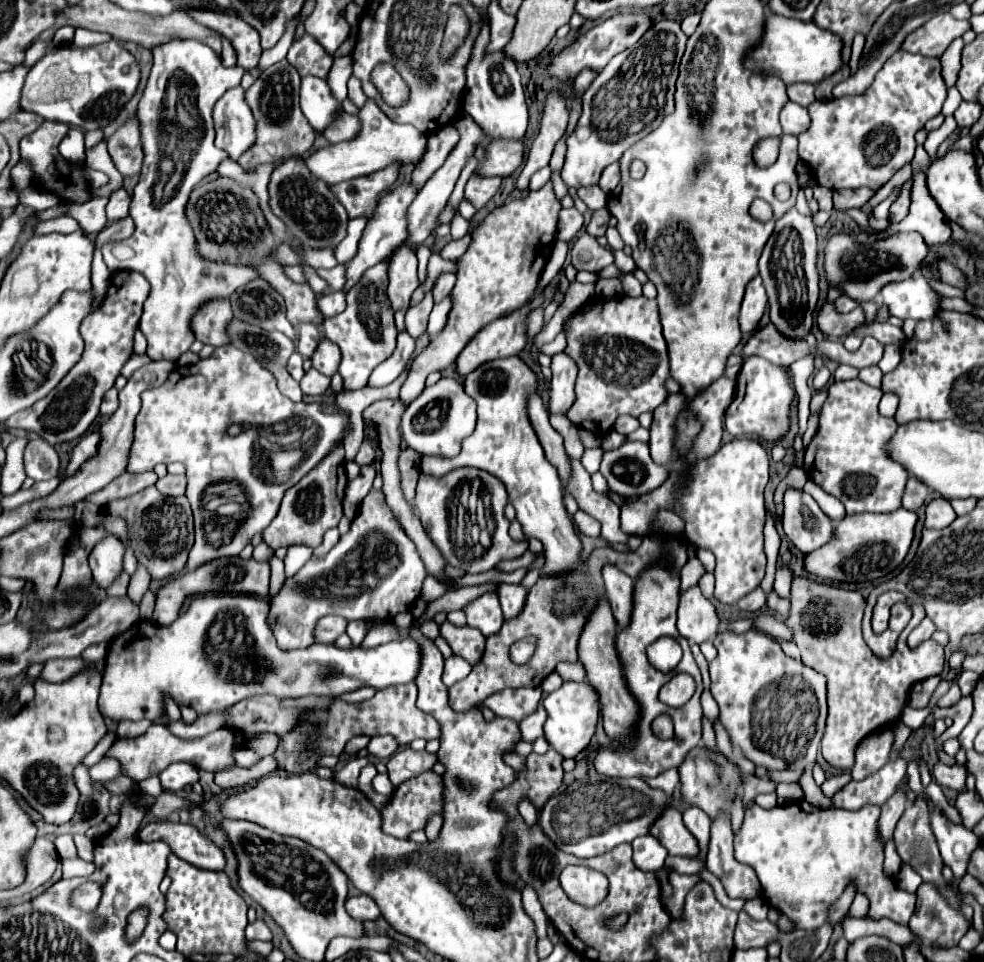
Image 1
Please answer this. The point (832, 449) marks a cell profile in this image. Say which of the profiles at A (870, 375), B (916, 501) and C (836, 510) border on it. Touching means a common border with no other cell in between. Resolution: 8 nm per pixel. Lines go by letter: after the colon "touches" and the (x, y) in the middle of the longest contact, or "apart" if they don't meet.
A: touches (869, 384)
B: touches (904, 490)
C: touches (829, 494)

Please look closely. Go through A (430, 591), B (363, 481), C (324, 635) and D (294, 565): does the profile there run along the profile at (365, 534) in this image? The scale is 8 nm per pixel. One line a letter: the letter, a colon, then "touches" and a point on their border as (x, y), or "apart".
A: touches (422, 586)
B: touches (361, 504)
C: touches (317, 623)
D: touches (301, 568)

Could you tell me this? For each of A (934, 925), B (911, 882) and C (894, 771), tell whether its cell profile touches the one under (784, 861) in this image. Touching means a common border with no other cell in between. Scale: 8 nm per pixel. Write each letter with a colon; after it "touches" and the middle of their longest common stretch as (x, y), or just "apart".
A: touches (914, 908)
B: touches (902, 888)
C: touches (858, 808)

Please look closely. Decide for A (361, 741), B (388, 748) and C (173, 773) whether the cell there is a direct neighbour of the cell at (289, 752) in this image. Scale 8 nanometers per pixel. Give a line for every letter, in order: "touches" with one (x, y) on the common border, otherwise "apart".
A: touches (354, 736)
B: touches (390, 735)
C: apart

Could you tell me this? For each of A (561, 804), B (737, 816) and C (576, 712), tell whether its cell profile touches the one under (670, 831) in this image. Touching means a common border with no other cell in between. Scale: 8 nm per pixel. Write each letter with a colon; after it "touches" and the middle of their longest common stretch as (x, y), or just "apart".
A: touches (656, 818)
B: apart
C: apart

